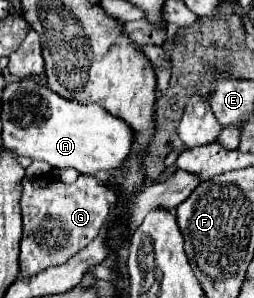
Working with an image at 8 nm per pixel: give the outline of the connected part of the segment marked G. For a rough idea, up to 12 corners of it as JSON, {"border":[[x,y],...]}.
{"border":[[80,175],[24,179],[20,275],[98,237],[116,191]]}

